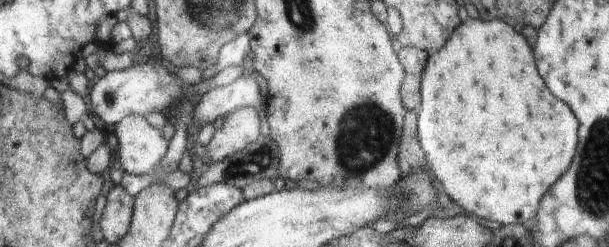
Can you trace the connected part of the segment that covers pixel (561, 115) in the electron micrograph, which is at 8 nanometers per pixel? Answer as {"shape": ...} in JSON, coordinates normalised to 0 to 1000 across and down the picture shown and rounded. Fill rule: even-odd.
{"shape":[[[768,73],[721,202],[703,227],[693,312],[686,563],[700,619],[701,684],[765,862],[808,915],[864,907],[882,879],[890,794],[939,660],[949,587],[949,490],[913,401],[880,287],[864,158],[826,77]]]}

